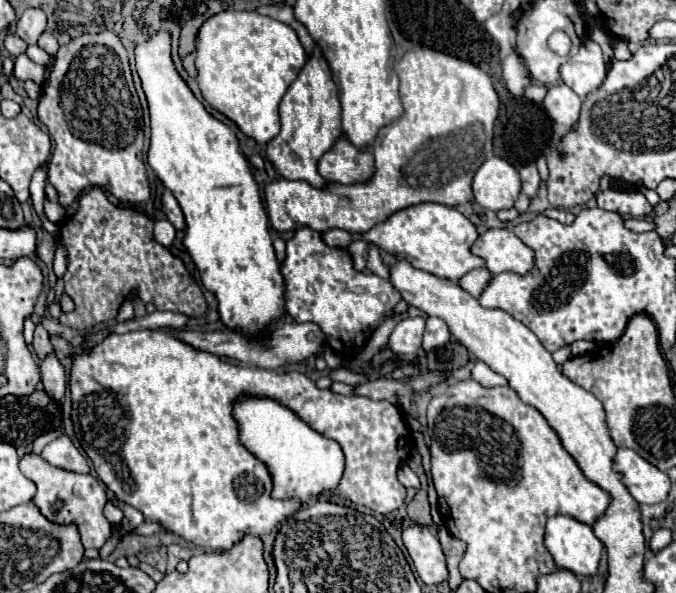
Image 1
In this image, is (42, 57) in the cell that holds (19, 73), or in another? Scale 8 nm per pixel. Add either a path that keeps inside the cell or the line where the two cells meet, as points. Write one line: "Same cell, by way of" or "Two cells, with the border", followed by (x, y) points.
Two cells, with the border (26, 53), (26, 56), (28, 56), (28, 58), (30, 58), (32, 62), (35, 62), (39, 65), (43, 65)

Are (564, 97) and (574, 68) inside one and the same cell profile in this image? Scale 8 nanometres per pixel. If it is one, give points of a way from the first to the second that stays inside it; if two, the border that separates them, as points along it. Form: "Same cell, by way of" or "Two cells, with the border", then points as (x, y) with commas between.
Two cells, with the border (560, 82), (569, 86), (583, 99)

